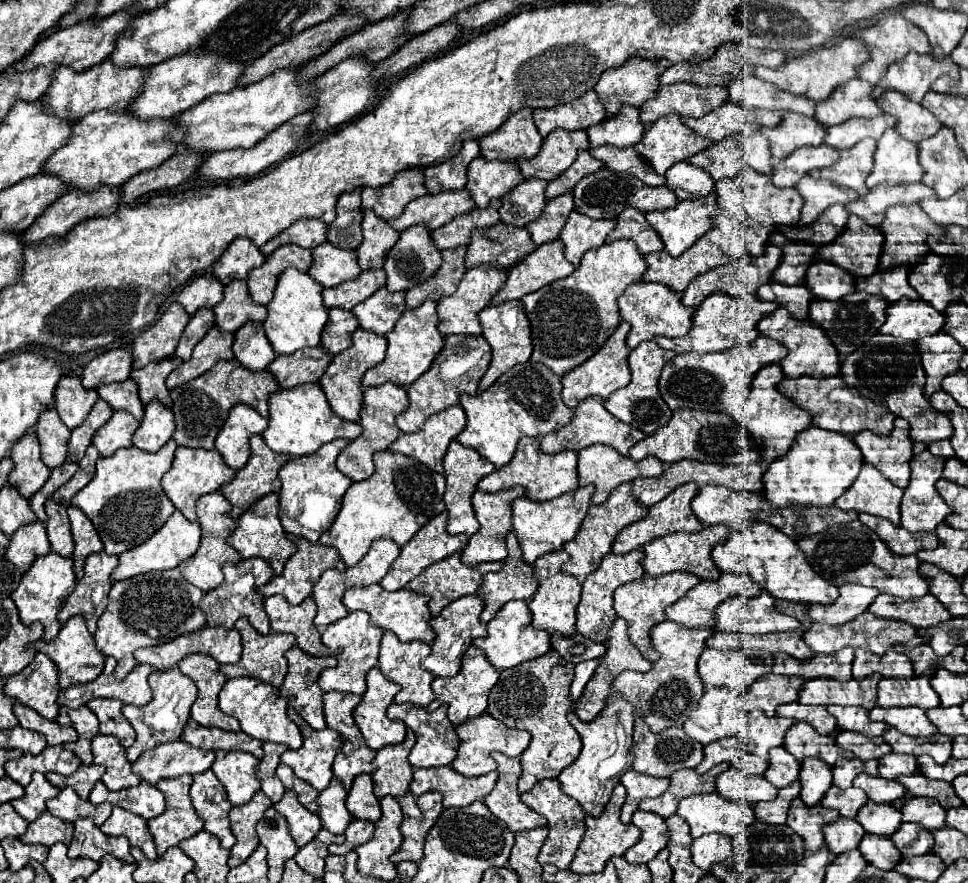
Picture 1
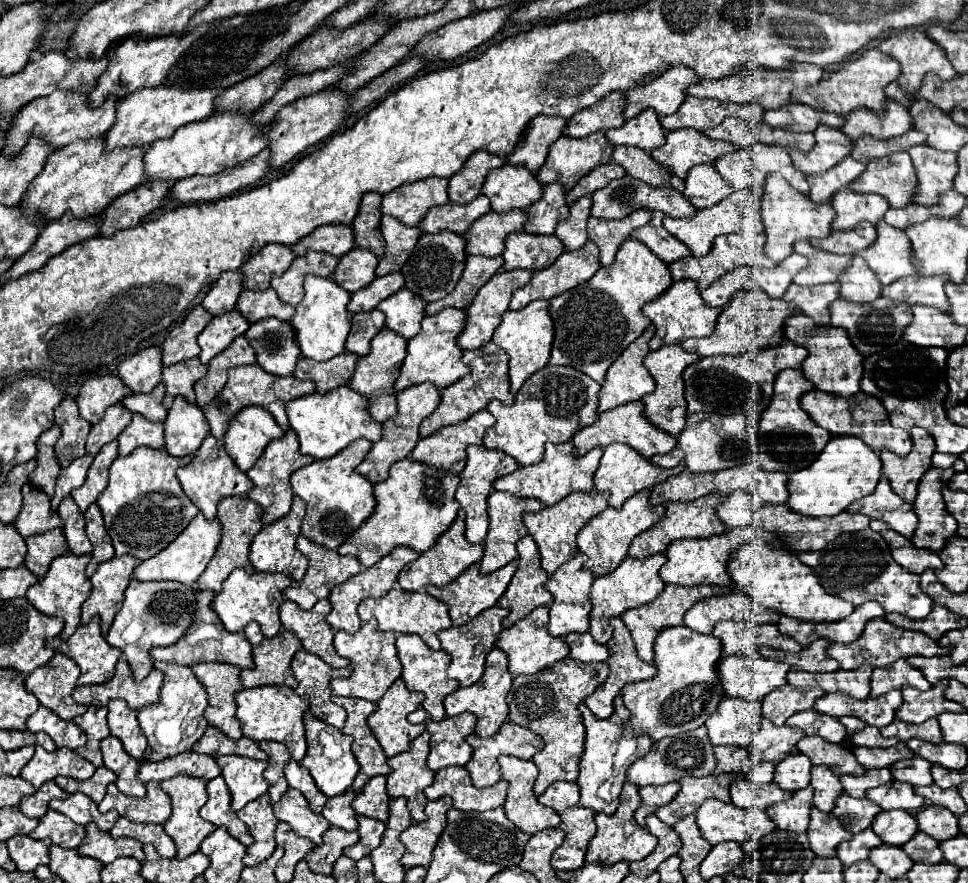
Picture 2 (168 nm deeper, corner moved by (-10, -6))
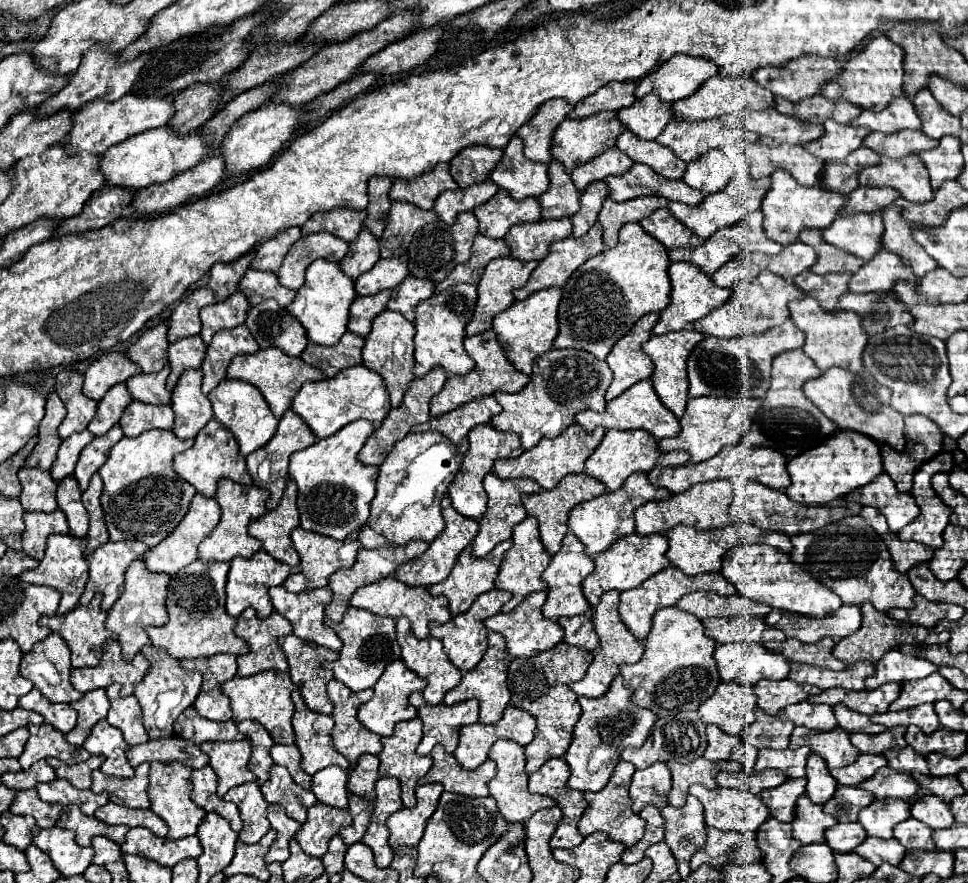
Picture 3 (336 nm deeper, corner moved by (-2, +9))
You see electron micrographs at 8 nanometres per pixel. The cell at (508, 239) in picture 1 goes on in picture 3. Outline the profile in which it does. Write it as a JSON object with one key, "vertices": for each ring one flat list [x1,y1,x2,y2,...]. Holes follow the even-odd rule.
{"vertices":[[550,219,536,223,514,225,504,241,510,249,510,255,522,261,540,261,548,253,548,245,558,239,566,239,572,233,570,219]]}

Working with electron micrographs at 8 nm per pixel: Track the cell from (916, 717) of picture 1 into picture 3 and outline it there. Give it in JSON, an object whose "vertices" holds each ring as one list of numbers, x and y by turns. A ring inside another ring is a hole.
{"vertices":[[922,703,912,709,904,709,904,711,888,711,888,713,880,713,880,715,872,715,870,719,884,727,918,725,924,733,934,733,940,727,938,715,936,715,932,703]]}

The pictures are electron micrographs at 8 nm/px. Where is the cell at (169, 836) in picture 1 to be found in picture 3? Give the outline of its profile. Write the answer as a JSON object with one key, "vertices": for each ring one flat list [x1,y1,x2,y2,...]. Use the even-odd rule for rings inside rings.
{"vertices":[[154,761,150,763,150,801,152,801,152,811,162,817,168,825,168,839,182,839,182,837,190,837,196,835,198,825,202,823,206,811,202,807,198,807,192,799,192,767,184,765,182,761,172,761,172,763,162,763,162,761]]}

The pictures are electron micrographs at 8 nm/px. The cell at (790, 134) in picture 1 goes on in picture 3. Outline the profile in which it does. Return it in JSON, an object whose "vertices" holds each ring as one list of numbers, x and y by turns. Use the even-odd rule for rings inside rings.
{"vertices":[[836,121,824,123,824,135,816,141,806,143,806,151,822,161,842,161,846,155,862,145,862,139,870,133,870,129,840,125]]}

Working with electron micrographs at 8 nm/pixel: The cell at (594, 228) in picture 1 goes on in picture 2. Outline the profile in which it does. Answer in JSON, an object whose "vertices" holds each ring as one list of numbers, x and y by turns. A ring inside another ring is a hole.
{"vertices":[[636,210,622,220,602,220,590,218,588,220,588,238,598,244,600,248,600,264,610,266,616,258,616,252,624,240,636,228,646,226,652,220,652,210]]}

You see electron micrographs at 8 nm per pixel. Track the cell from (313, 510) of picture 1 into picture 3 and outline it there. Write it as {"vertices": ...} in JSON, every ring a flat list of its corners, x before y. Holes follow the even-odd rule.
{"vertices":[[354,421,342,427,334,437,326,441,316,441,304,451,296,451,290,457,290,477,298,485,298,511,300,527,332,539,344,539,356,529,360,529,368,515,370,503,376,493,378,467,366,467,358,461,358,451,364,441,376,429,370,421]]}

